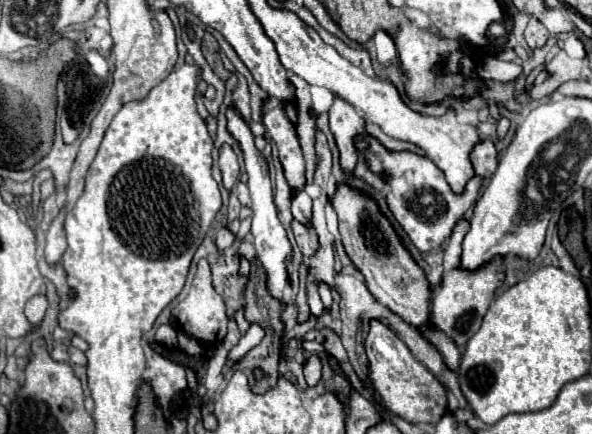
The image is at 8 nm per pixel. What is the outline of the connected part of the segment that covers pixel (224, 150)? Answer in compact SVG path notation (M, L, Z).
M224 144L224 146L220 148L218 166L220 166L220 170L222 170L222 184L224 184L226 190L230 190L230 188L236 184L236 180L238 180L240 166L238 166L238 160L236 160L234 150L232 150L228 144Z

